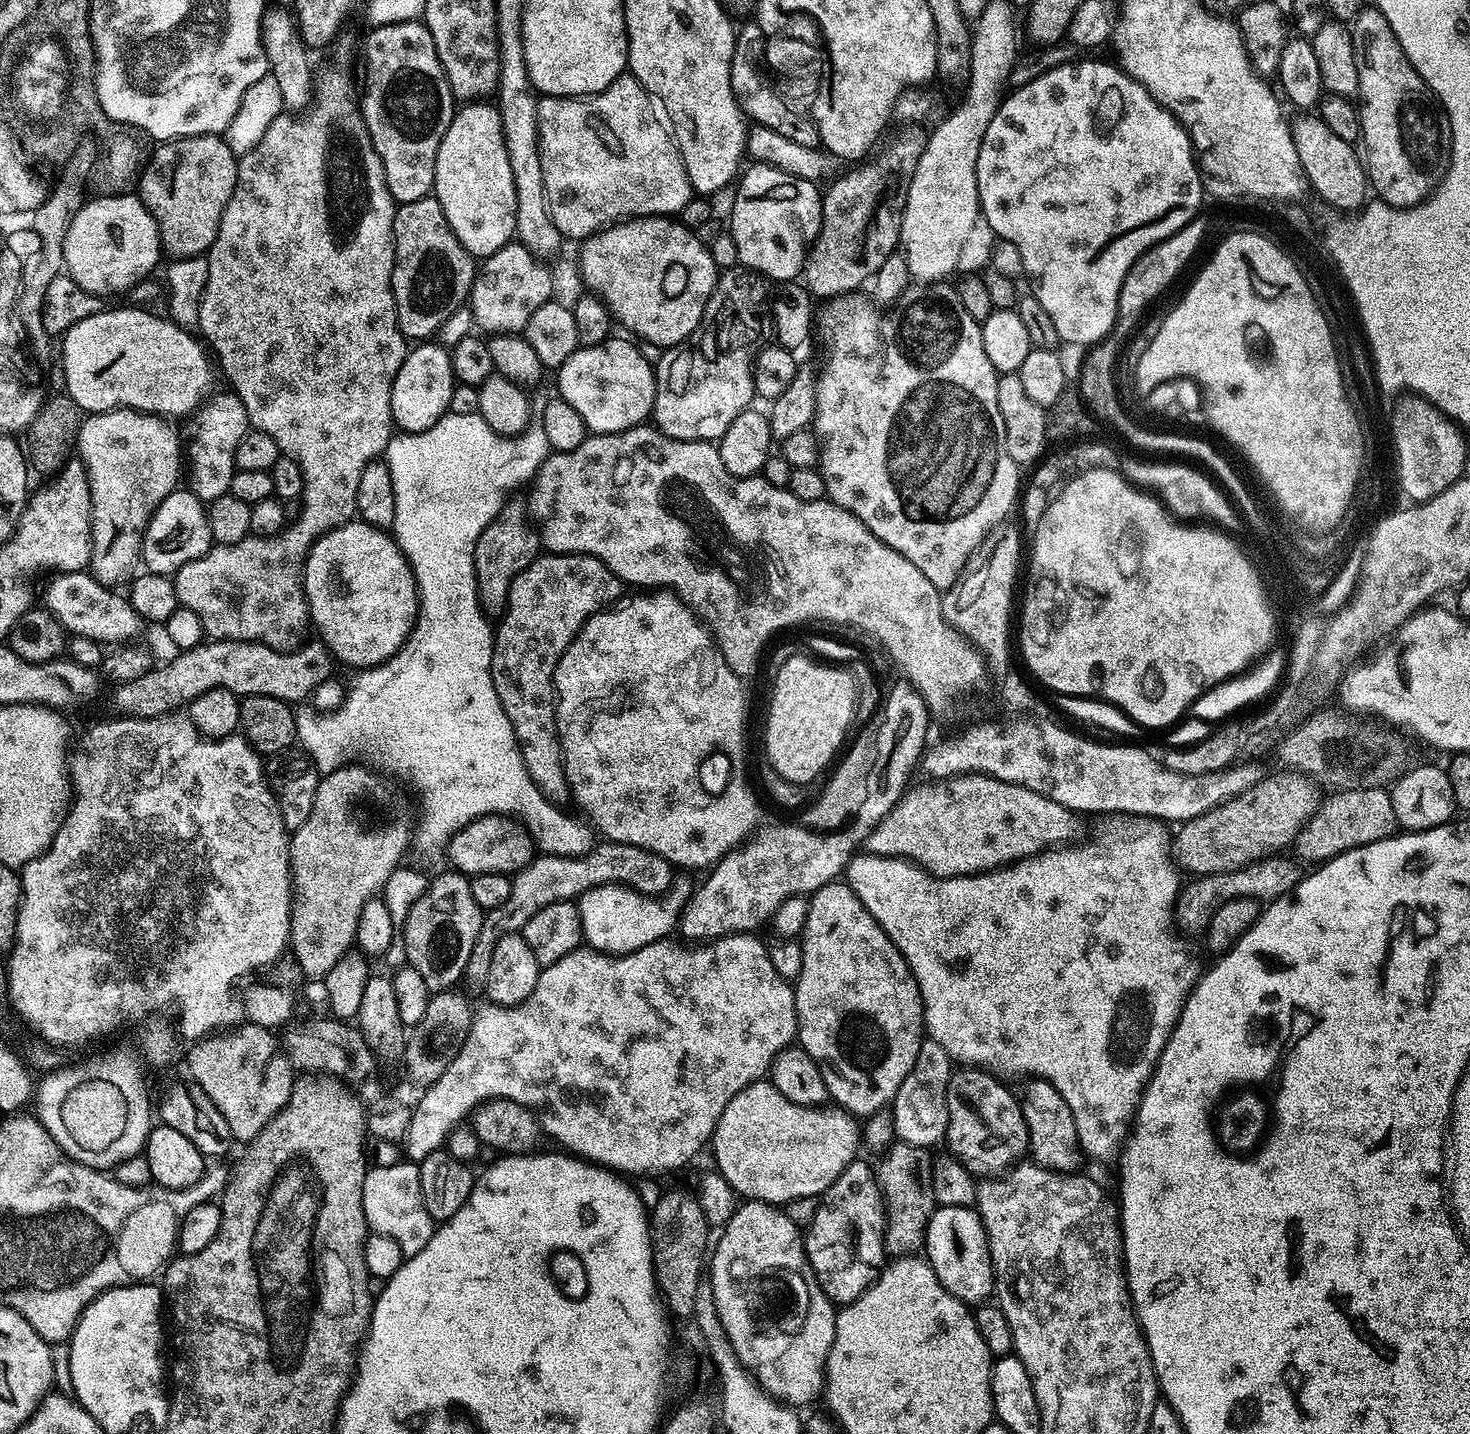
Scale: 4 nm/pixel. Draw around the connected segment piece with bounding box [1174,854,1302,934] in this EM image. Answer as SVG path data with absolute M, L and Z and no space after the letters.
M1277 854L1269 856L1266 860L1259 860L1253 864L1247 864L1245 868L1239 868L1233 872L1222 874L1210 874L1193 879L1193 884L1188 885L1176 898L1175 919L1179 925L1198 934L1203 933L1211 920L1213 909L1222 907L1231 899L1252 899L1257 902L1271 902L1280 896L1287 896L1302 879L1301 861L1296 858L1287 860L1287 855Z

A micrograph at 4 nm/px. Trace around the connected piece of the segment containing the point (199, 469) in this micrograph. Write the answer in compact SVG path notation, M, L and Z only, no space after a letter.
M225 390L210 396L187 417L188 425L182 428L186 437L186 488L205 502L228 495L230 478L237 470L236 451L244 435L250 431L246 406L242 406L235 392Z

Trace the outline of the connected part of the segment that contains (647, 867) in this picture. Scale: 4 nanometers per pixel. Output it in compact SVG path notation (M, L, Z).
M600 843L583 858L537 855L523 870L512 876L510 898L506 898L502 906L494 906L494 910L484 912L484 921L478 930L474 950L470 950L470 962L466 962L466 970L462 977L463 983L468 983L470 991L483 993L487 989L490 958L494 954L494 946L498 946L498 938L515 932L521 933L531 916L543 907L550 906L551 903L575 901L591 888L603 884L623 884L626 888L643 893L644 896L657 896L667 892L671 887L674 868L666 858L642 850L638 846Z

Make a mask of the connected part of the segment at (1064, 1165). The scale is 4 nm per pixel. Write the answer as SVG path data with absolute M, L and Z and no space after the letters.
M1045 1080L1029 1081L1026 1096L1022 1098L1021 1108L1026 1118L1028 1130L1029 1155L1033 1163L1061 1174L1072 1174L1079 1171L1084 1162L1083 1149L1080 1147L1077 1123L1074 1122L1073 1111L1066 1105L1066 1100L1058 1094L1058 1090Z

